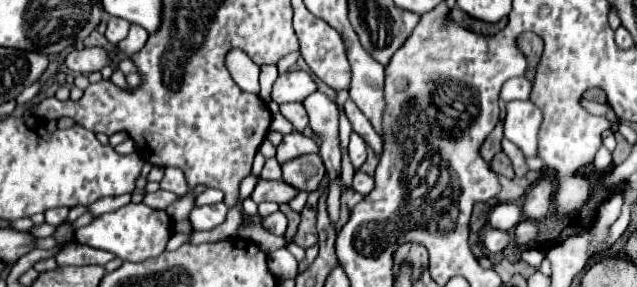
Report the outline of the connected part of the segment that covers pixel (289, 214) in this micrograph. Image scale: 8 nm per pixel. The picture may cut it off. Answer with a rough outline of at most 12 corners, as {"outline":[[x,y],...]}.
{"outline":[[280,205],[280,211],[288,219],[288,229],[284,233],[284,239],[292,239],[300,215],[290,209],[290,205]]}

